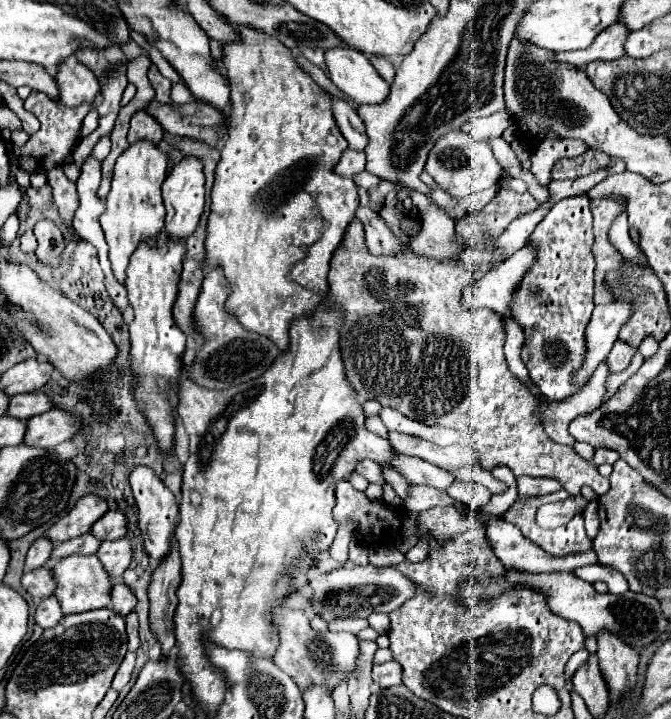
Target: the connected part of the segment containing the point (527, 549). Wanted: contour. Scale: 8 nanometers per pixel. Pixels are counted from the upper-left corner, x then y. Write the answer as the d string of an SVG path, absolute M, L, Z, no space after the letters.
M487 513L479 515L481 521L485 521L485 535L487 541L495 553L495 557L499 561L503 561L505 567L513 567L519 571L527 571L527 573L552 573L552 572L570 572L572 569L586 565L598 563L598 557L593 549L587 549L583 553L573 553L564 557L553 557L549 553L545 553L541 547L533 545L529 539L525 539L519 529L515 525L509 525L509 521L501 521L499 517L491 517Z

